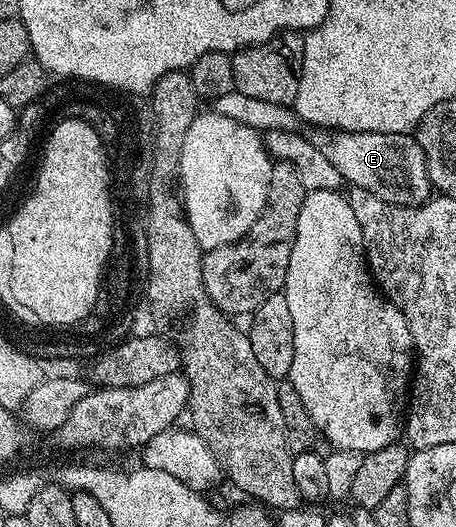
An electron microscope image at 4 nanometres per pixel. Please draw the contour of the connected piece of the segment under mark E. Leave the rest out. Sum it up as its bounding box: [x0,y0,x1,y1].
[317,131,431,204]

